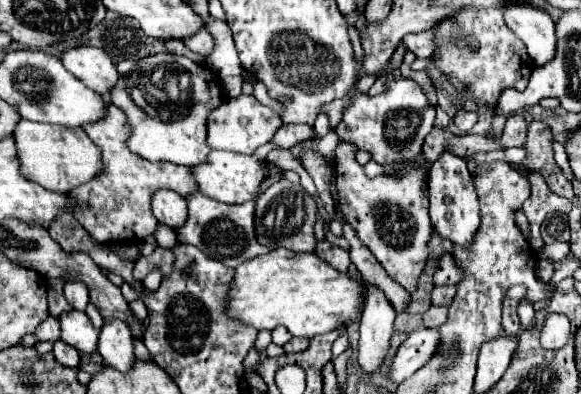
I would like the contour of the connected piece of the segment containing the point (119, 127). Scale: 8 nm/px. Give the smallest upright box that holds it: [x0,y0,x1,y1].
[71,104,199,244]

